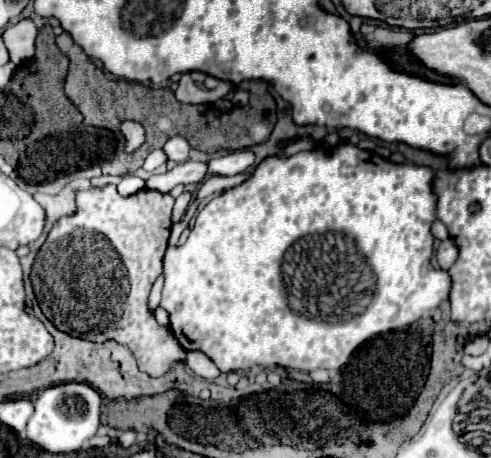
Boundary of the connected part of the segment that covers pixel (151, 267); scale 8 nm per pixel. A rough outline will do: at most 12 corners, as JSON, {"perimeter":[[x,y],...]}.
{"perimeter":[[79,193],[31,271],[57,329],[187,359],[147,303],[169,193]]}

